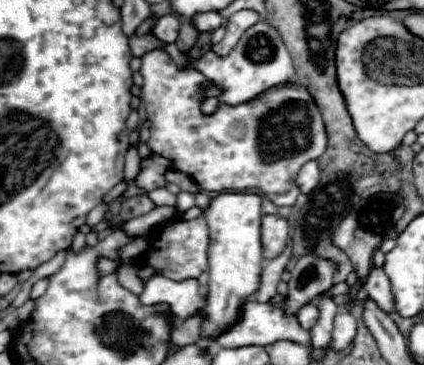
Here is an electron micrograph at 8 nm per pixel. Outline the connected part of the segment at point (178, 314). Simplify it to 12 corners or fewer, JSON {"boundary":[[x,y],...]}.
{"boundary":[[155,276],[139,302],[167,304],[169,326],[203,316],[207,294],[197,280]]}

